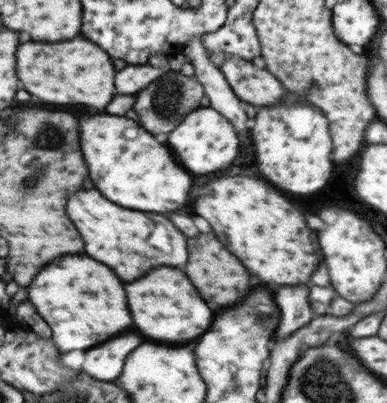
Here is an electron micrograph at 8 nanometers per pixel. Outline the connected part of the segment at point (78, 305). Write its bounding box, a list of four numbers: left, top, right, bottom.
[28,255,132,353]

